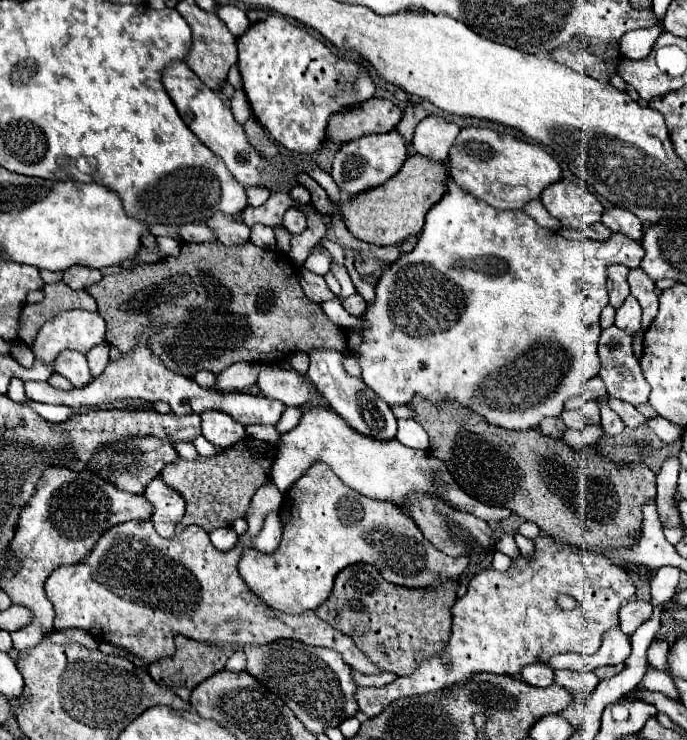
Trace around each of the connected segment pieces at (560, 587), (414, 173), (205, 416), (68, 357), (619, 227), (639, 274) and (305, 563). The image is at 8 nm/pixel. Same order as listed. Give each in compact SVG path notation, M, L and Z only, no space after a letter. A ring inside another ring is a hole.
M542 535L534 539L534 553L532 557L518 555L512 559L512 565L508 571L498 573L496 569L484 569L478 575L472 577L468 585L466 597L458 599L452 607L452 637L450 643L440 659L428 659L420 663L416 673L408 677L396 677L392 683L384 687L360 687L356 691L356 703L362 713L368 717L376 717L382 713L384 707L388 707L392 701L412 695L424 695L430 691L438 691L450 685L458 685L468 675L474 673L496 673L496 675L518 675L522 667L532 663L548 663L550 657L558 653L584 653L592 655L600 649L602 637L606 631L618 627L618 609L624 601L628 601L634 595L634 583L630 575L614 565L610 559L596 555L592 551L576 551L572 547L558 547L552 537ZM558 595L570 595L576 599L576 607L570 611L564 611L558 607L556 599Z
M416 153L410 155L408 161L402 165L402 169L394 177L390 177L384 185L362 191L344 203L334 203L310 175L298 175L296 179L310 191L314 207L328 217L342 215L346 229L356 239L372 245L396 245L422 231L428 209L436 201L440 201L446 193L446 171L448 171L446 163L428 161L426 157Z
M204 411L200 413L200 417L202 417L202 435L222 449L246 437L244 426L238 425L234 419L228 419L228 415L222 411Z
M64 351L56 357L52 365L40 361L40 381L46 381L50 373L64 375L74 387L84 387L90 383L90 369L86 355L80 351Z
M610 207L610 209L604 209L604 215L602 215L602 223L608 225L612 231L616 233L624 233L632 239L638 239L642 241L642 223L640 219L628 211L628 209L622 209L622 207Z
M636 267L628 275L630 283L630 293L640 301L642 311L644 311L644 329L654 321L658 313L658 297L654 293L654 281L648 279L648 275L642 271L642 267Z
M324 463L312 465L286 493L280 505L280 519L282 519L282 541L276 551L260 553L256 549L246 549L240 557L238 571L242 579L250 585L250 589L272 609L282 613L300 615L304 611L316 609L324 603L332 591L332 583L340 569L364 561L376 565L382 577L394 585L402 587L430 587L438 585L440 577L456 579L468 565L468 555L450 557L438 551L416 527L416 523L402 511L398 505L388 501L370 499L348 485L344 485Z

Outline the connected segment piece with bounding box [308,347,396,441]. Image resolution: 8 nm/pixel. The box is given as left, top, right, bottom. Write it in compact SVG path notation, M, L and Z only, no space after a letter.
M310 349L310 367L308 367L308 379L318 387L318 391L324 395L328 405L350 423L358 433L388 441L396 437L396 417L390 411L390 405L384 403L362 379L352 377L344 369L344 353L336 349Z

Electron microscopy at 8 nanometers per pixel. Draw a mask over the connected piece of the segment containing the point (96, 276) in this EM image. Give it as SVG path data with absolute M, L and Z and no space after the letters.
M70 267L62 275L64 275L64 283L72 289L86 289L88 285L94 285L102 279L102 273L90 267Z

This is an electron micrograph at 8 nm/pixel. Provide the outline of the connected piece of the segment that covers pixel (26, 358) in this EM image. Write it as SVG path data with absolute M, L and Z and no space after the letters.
M10 341L10 355L20 363L25 368L32 367L35 357L30 351L28 345L20 343L20 341Z

